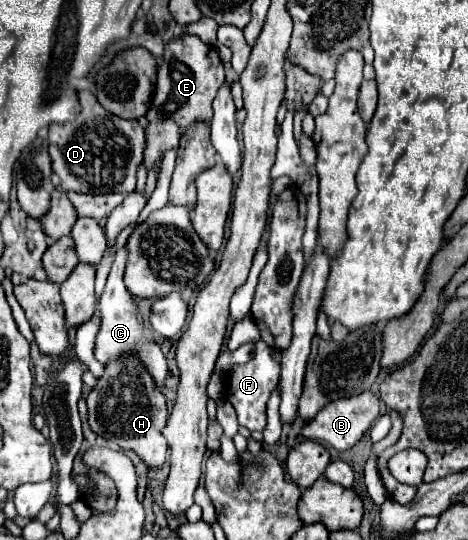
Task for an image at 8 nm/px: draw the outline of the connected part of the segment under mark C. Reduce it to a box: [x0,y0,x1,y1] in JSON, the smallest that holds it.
[94,247,168,389]

